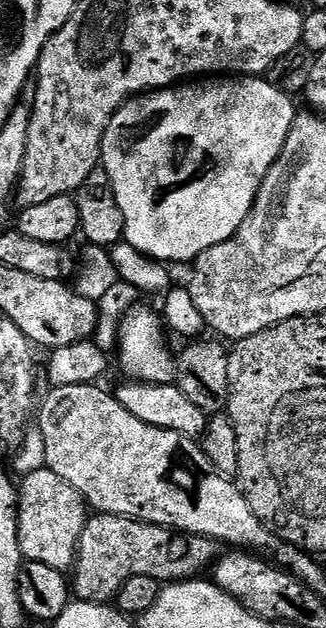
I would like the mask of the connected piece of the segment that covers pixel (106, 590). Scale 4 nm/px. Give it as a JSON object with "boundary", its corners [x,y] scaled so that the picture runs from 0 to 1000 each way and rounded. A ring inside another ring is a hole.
{"boundary":[[[288,818],[273,823],[245,850],[239,881],[221,906],[221,943],[236,954],[285,962],[337,962],[362,941],[393,927],[393,920],[439,917],[479,920],[491,927],[543,927],[607,920],[623,916],[620,904],[641,906],[675,884],[672,861],[632,854],[586,854],[540,847],[488,834],[448,834],[436,828],[399,828],[387,822]]]}

